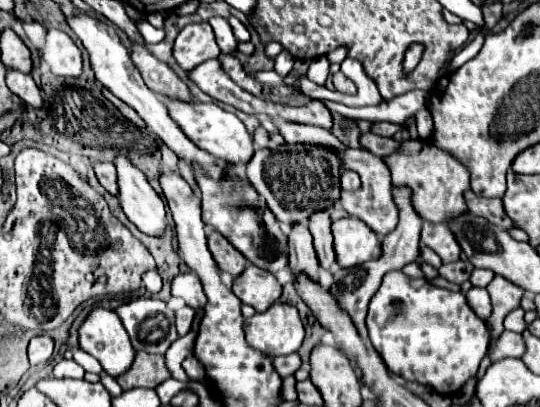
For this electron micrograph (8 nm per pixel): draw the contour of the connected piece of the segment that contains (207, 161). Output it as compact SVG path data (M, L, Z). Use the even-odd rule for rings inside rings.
M68 16L68 24L70 24L70 28L74 30L74 34L82 40L84 48L88 50L90 62L92 62L92 70L94 70L94 74L96 74L96 80L98 80L102 86L106 86L114 96L118 96L120 100L124 100L126 104L130 104L130 106L140 114L140 118L146 122L146 126L148 126L180 160L184 160L184 162L190 164L190 166L196 162L196 164L204 170L204 174L208 174L210 178L214 178L216 182L220 182L220 180L224 178L224 162L220 162L220 160L216 160L212 154L208 154L208 152L196 148L194 142L188 140L188 136L186 136L186 134L180 130L180 126L172 120L172 116L168 114L168 110L166 110L166 106L160 102L160 98L158 98L152 90L148 90L146 84L142 82L140 72L138 72L136 66L132 64L132 60L130 60L130 56L128 56L128 50L122 46L122 42L120 42L118 34L114 32L114 28L108 26L108 24L104 24L104 22L100 22L100 20L94 20L94 18L90 18L90 16Z

